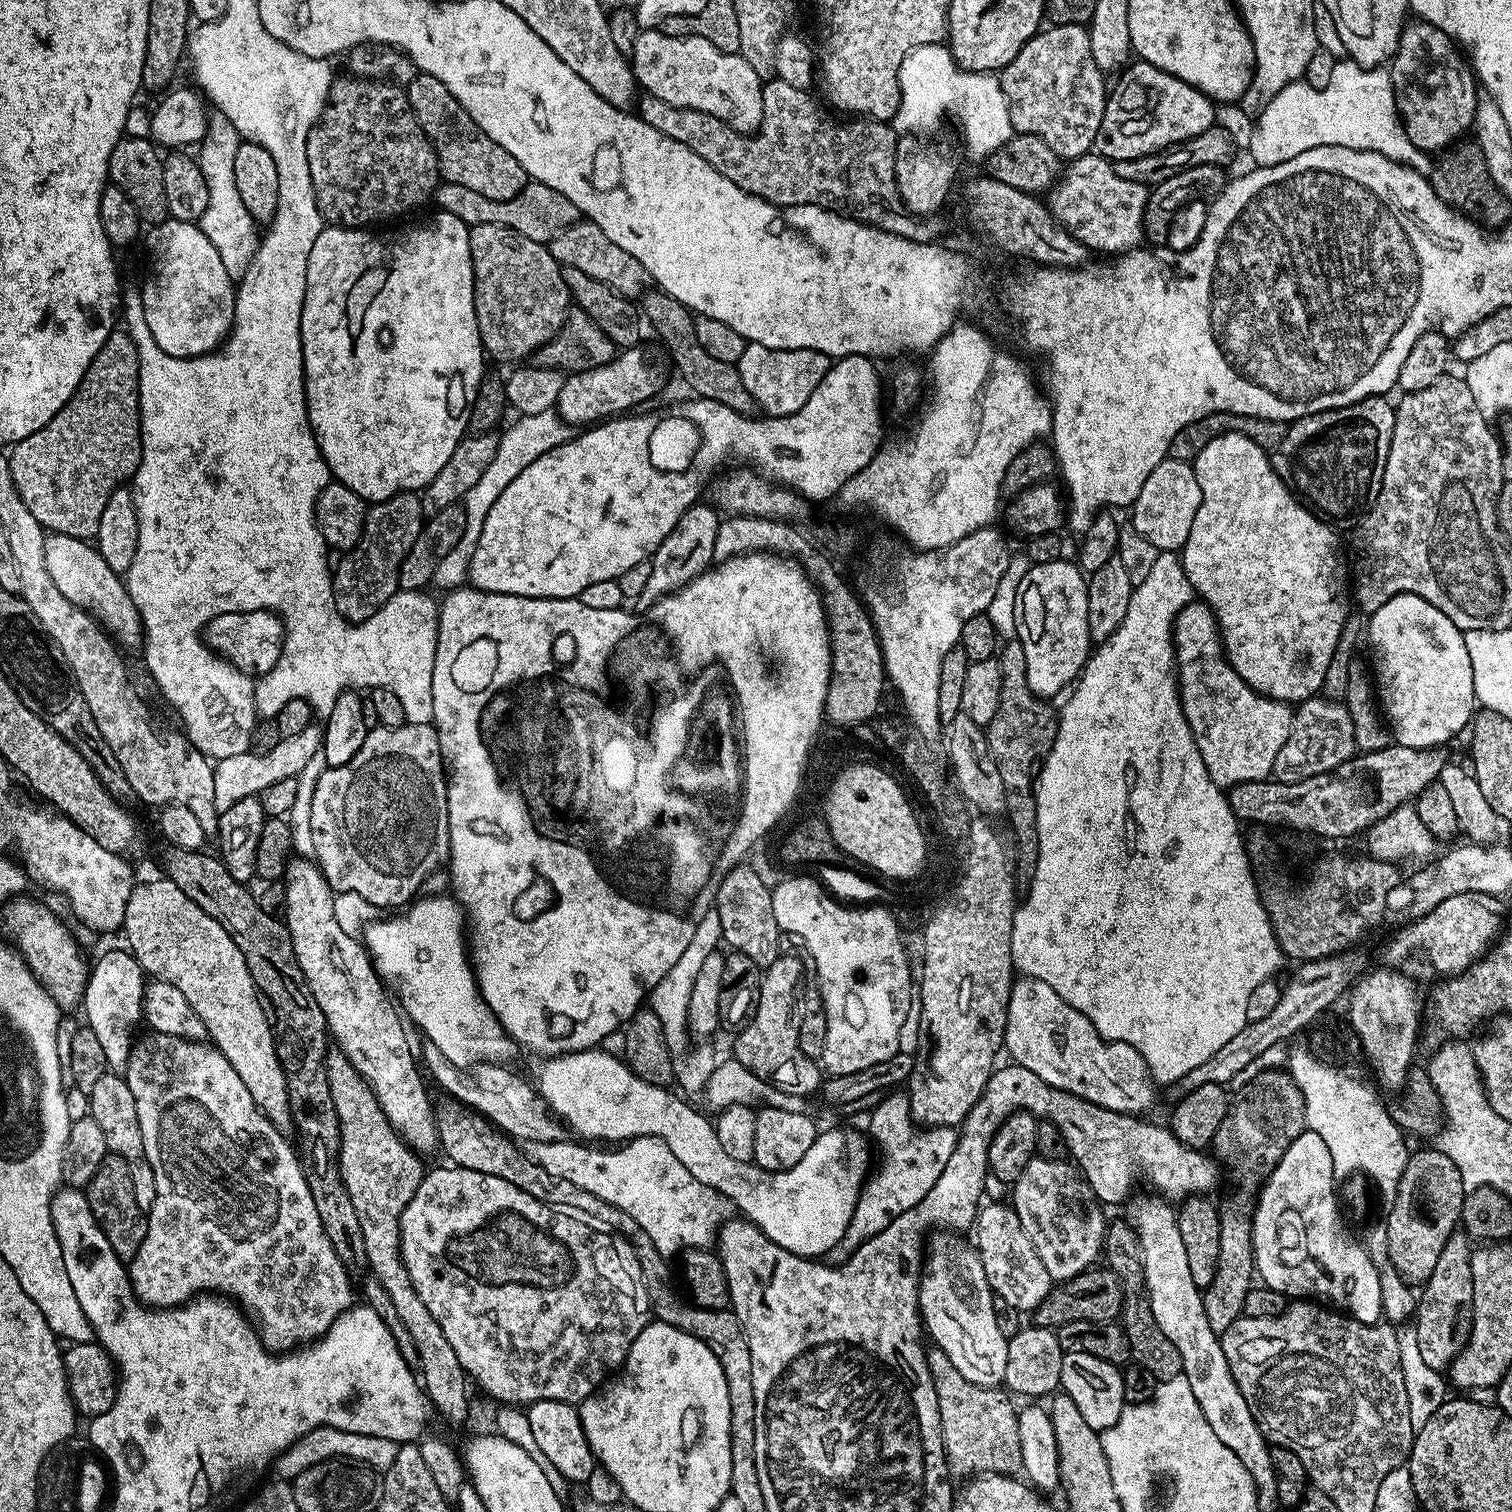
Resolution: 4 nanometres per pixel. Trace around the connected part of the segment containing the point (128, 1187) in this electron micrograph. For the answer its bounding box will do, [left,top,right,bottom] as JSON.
[86,1154,148,1262]

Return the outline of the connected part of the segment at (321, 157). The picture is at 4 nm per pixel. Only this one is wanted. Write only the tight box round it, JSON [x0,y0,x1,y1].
[306,78,441,229]

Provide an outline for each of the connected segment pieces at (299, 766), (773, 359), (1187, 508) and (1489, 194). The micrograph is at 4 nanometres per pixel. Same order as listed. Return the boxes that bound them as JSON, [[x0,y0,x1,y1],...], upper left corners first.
[[214,724,323,813],[737,343,832,416],[1130,458,1202,553],[1430,142,1510,229]]

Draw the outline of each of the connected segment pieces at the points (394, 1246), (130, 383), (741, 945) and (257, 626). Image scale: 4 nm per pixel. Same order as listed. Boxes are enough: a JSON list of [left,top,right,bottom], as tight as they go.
[[324,1051,470,1424],[8,330,140,541],[714,862,782,970],[202,610,284,678]]

